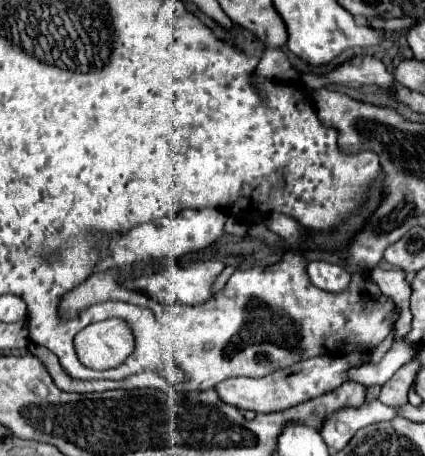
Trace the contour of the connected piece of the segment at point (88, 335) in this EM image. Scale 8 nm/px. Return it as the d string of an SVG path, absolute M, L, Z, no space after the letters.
M107 319L85 327L77 335L77 353L87 367L111 369L121 365L135 349L133 331L123 319Z

